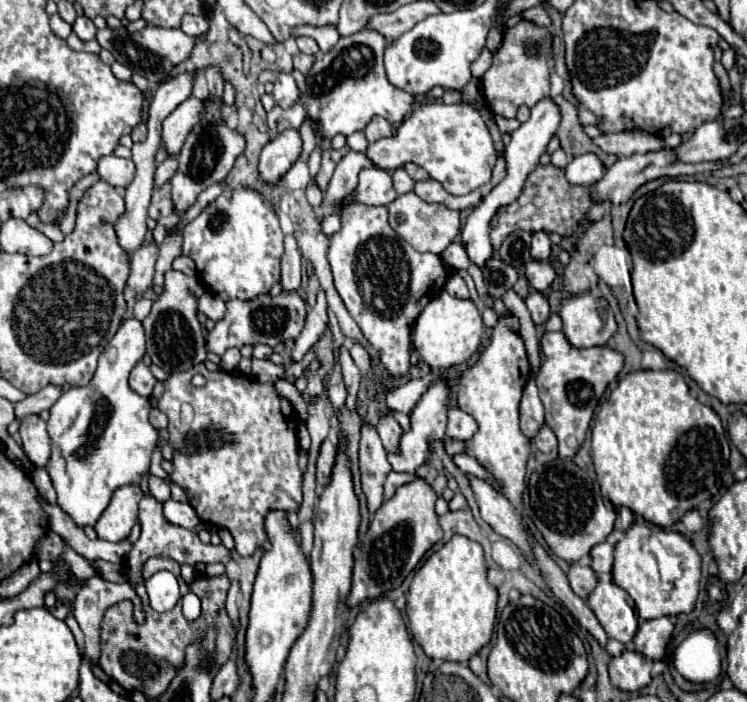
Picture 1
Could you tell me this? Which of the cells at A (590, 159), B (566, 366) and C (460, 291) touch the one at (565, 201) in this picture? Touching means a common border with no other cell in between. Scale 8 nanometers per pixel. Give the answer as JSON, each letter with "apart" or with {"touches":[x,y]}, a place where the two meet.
{"A":{"touches":[573,184]},"B":"apart","C":"apart"}

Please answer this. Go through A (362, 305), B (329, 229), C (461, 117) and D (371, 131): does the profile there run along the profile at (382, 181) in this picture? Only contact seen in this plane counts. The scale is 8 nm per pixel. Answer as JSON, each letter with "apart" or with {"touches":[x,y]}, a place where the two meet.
{"A":{"touches":[367,204]},"B":{"touches":[358,180]},"C":{"touches":[381,168]},"D":"apart"}

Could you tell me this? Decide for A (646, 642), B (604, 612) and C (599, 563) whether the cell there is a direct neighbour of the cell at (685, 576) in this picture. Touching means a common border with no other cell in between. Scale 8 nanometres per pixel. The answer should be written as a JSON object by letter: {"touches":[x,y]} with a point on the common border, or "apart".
{"A":{"touches":[657,618]},"B":{"touches":[630,597]},"C":{"touches":[612,559]}}

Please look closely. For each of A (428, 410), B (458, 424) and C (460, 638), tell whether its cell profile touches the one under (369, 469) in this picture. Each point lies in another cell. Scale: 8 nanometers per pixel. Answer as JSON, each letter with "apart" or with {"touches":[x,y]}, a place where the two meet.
{"A":{"touches":[389,462]},"B":"apart","C":"apart"}

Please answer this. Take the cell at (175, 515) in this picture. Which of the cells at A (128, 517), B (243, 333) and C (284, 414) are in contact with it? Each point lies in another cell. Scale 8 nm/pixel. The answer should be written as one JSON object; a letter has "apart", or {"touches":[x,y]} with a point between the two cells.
{"A":"apart","B":"apart","C":{"touches":[194,510]}}

